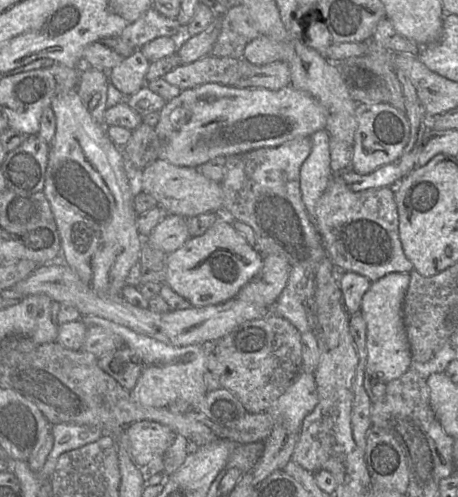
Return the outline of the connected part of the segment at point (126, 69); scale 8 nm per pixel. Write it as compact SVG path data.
M136 50L108 72L109 82L128 97L145 85L150 63L140 50Z

